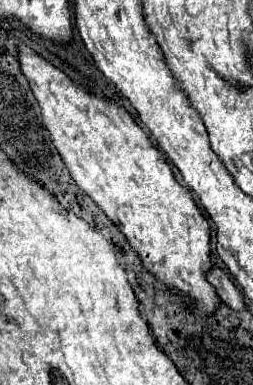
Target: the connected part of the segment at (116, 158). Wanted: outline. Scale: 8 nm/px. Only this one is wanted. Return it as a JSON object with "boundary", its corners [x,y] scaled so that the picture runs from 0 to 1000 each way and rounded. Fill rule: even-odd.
{"boundary":[[[75,112],[75,174],[162,278],[170,325],[289,470],[470,590],[581,704],[660,745],[692,745],[692,756],[771,777],[787,813],[834,813],[866,777],[810,725],[834,699],[826,579],[802,569],[747,491],[692,470],[652,403],[589,366],[494,278],[328,231],[91,112]]]}

